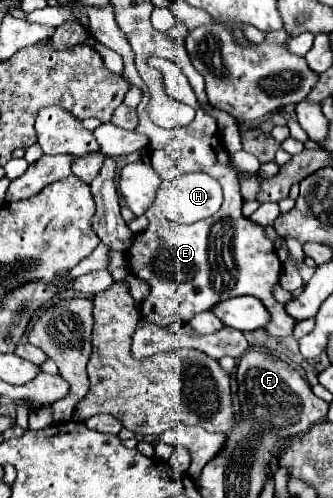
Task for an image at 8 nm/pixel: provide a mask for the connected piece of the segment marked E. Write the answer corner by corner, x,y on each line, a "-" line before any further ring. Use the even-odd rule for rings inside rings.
150,57
148,65
162,73
164,91
168,97
192,105
196,109
196,117
192,121
192,141
178,137
176,131
168,159
170,165
160,165
160,169
174,167
174,161
178,157
184,157
178,159
178,173
202,171
218,179
224,191
224,203
218,213
192,225
182,225
174,221
148,221
148,227
142,233
134,235
132,247
128,249
128,265
136,277
140,277
150,285
150,295
140,303
140,323
156,323
156,325
168,325
174,321
188,323
196,313
212,309
212,313
226,327
238,331
262,329
266,325
264,331
276,339
292,335
296,319
290,317
284,305
278,303
272,295
274,287
280,281
282,261
278,259
274,251
274,241
268,239
264,227
242,215
244,199
240,195
238,177
230,165
228,151
218,139
216,121
200,109
186,75
172,61

